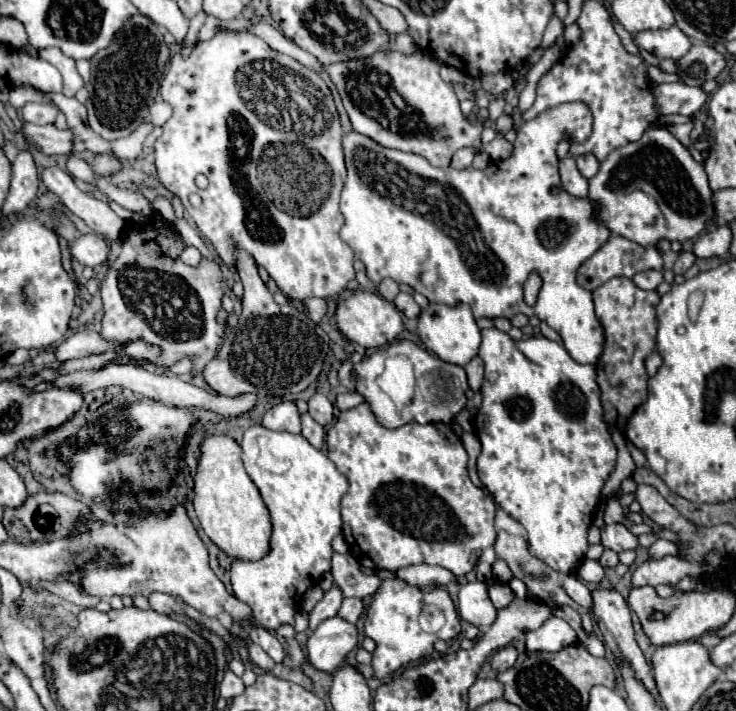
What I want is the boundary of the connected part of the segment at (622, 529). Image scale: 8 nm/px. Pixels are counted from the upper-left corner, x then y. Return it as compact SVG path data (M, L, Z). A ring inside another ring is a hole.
M608 524L602 530L602 546L610 548L614 552L636 550L638 548L638 538L624 524Z

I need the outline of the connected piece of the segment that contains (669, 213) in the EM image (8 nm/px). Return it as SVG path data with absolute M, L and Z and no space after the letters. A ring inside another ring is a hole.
M652 126L644 132L644 136L636 142L630 142L626 146L620 146L612 150L606 160L602 160L598 174L590 180L590 192L588 198L602 204L598 216L600 220L610 228L610 232L620 234L628 240L634 240L638 244L656 244L658 240L690 240L696 238L702 230L708 228L708 224L714 218L714 204L712 204L712 190L708 186L708 176L704 172L704 166L696 162L688 148L682 146L664 126Z

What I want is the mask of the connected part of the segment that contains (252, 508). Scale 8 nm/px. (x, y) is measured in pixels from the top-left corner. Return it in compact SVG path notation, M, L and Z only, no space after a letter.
M208 436L200 444L200 460L194 474L194 510L206 536L230 558L258 560L268 552L272 534L268 508L242 466L242 448L230 436Z

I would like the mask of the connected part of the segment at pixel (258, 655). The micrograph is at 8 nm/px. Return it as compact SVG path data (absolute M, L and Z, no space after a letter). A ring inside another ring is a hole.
M252 646L252 654L250 654L252 662L256 666L260 666L262 670L272 670L274 668L274 660L260 648L260 646Z

